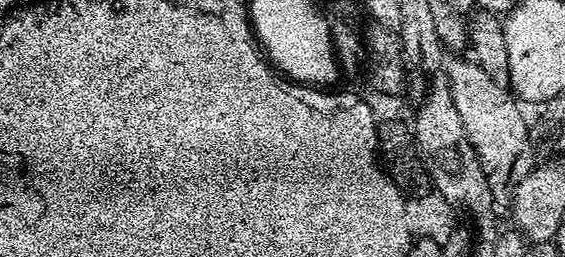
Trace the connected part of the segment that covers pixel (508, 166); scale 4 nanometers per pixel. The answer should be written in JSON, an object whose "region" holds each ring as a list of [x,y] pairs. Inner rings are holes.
{"region":[[[464,56],[449,57],[446,62],[450,92],[454,96],[458,116],[462,116],[462,128],[478,156],[478,164],[482,164],[482,172],[486,176],[493,199],[497,203],[507,203],[512,191],[518,188],[518,184],[522,184],[522,180],[526,180],[526,176],[534,168],[534,134],[530,129],[530,122],[528,126],[520,111],[521,103],[509,96],[503,87],[494,84],[494,80],[490,80],[490,76],[486,76],[480,66],[473,64],[467,57],[460,57]]]}

